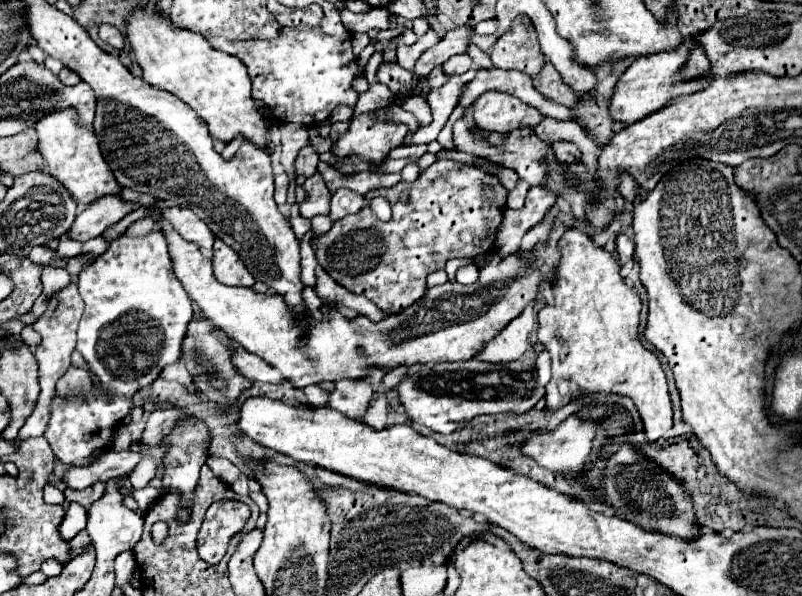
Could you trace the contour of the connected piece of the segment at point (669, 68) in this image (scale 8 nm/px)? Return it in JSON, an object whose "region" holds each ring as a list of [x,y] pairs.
{"region":[[[689,42],[683,44],[679,50],[671,50],[671,52],[659,52],[653,56],[641,56],[637,58],[621,76],[619,82],[615,84],[613,96],[609,100],[609,114],[615,122],[621,124],[633,124],[641,118],[645,118],[647,114],[657,112],[659,108],[663,108],[673,96],[679,94],[691,94],[697,90],[703,90],[709,82],[707,80],[685,80],[683,76],[679,76],[681,66],[685,64],[689,54]]]}

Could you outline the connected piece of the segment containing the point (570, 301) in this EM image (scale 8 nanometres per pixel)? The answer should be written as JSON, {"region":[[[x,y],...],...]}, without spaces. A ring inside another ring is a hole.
{"region":[[[569,228],[559,238],[557,248],[561,252],[561,260],[555,266],[555,280],[551,284],[555,304],[545,304],[539,310],[539,342],[551,354],[551,380],[547,384],[547,408],[561,408],[567,404],[579,390],[589,392],[617,392],[627,394],[635,400],[635,406],[643,418],[645,438],[649,442],[659,440],[671,426],[673,426],[673,412],[671,400],[667,392],[665,372],[657,354],[647,350],[639,342],[639,312],[641,312],[641,298],[635,288],[627,286],[619,276],[619,264],[615,258],[605,250],[599,248],[589,234],[579,228]]]}

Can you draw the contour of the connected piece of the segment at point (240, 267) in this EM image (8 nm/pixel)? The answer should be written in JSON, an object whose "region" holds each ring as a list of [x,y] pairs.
{"region":[[[215,240],[213,244],[213,274],[221,284],[227,286],[253,286],[255,278],[249,274],[239,256],[223,242]]]}

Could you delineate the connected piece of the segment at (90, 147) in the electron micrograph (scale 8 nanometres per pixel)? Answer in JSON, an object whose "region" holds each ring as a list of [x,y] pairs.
{"region":[[[53,110],[35,122],[35,130],[39,136],[37,146],[41,156],[45,158],[47,172],[65,184],[75,202],[89,204],[105,194],[121,192],[117,180],[113,178],[113,172],[101,156],[97,136],[93,134],[93,130],[77,122],[77,110]]]}

